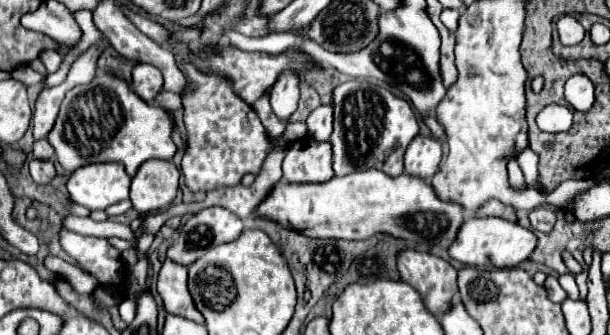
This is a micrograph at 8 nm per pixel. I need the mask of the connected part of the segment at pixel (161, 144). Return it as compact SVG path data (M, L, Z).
M101 73L101 75L95 75L89 85L77 85L65 95L57 121L47 135L47 141L55 149L55 157L61 163L61 167L69 173L89 163L117 161L117 163L123 163L129 177L133 177L139 165L145 163L147 159L171 159L175 155L177 147L171 141L171 129L173 129L171 117L159 105L145 103L141 97L135 95L129 83L123 81L121 77L113 73Z

